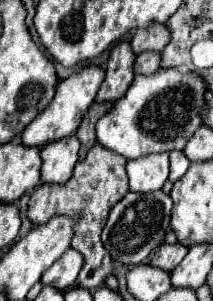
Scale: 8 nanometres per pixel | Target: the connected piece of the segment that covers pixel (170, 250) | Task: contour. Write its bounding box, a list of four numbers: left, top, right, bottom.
[151,244,187,272]

